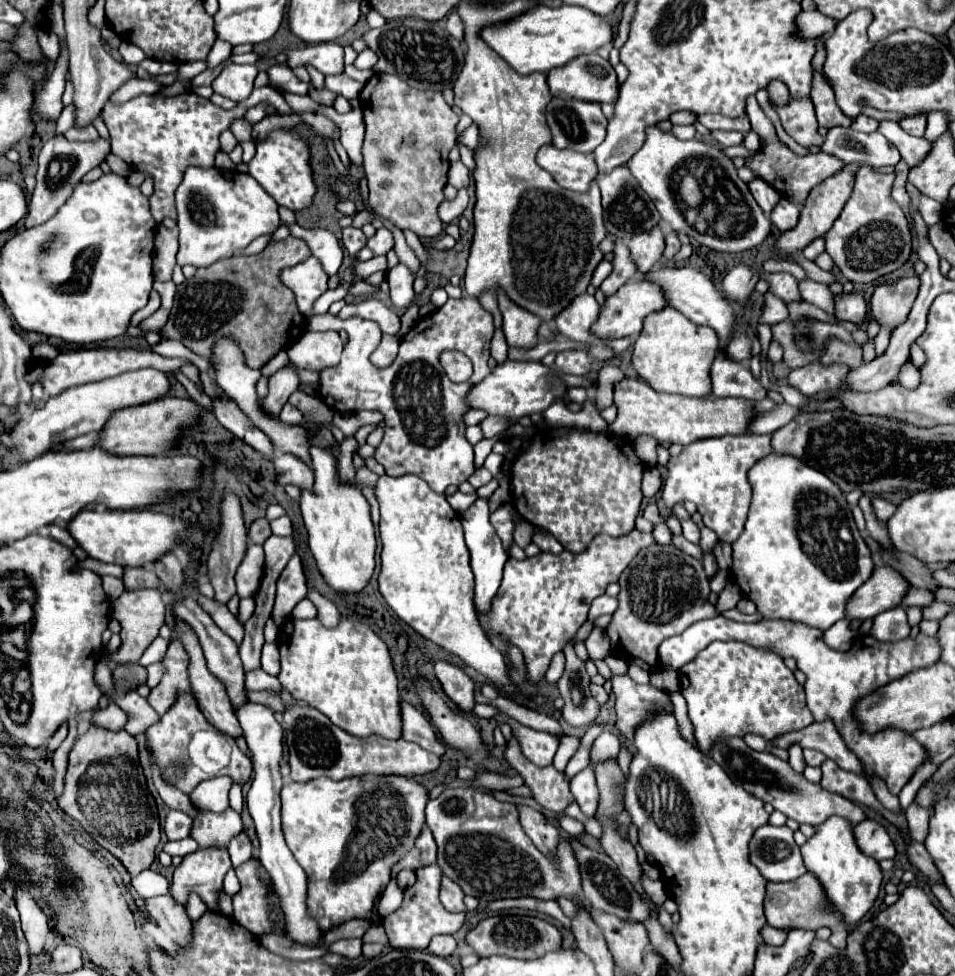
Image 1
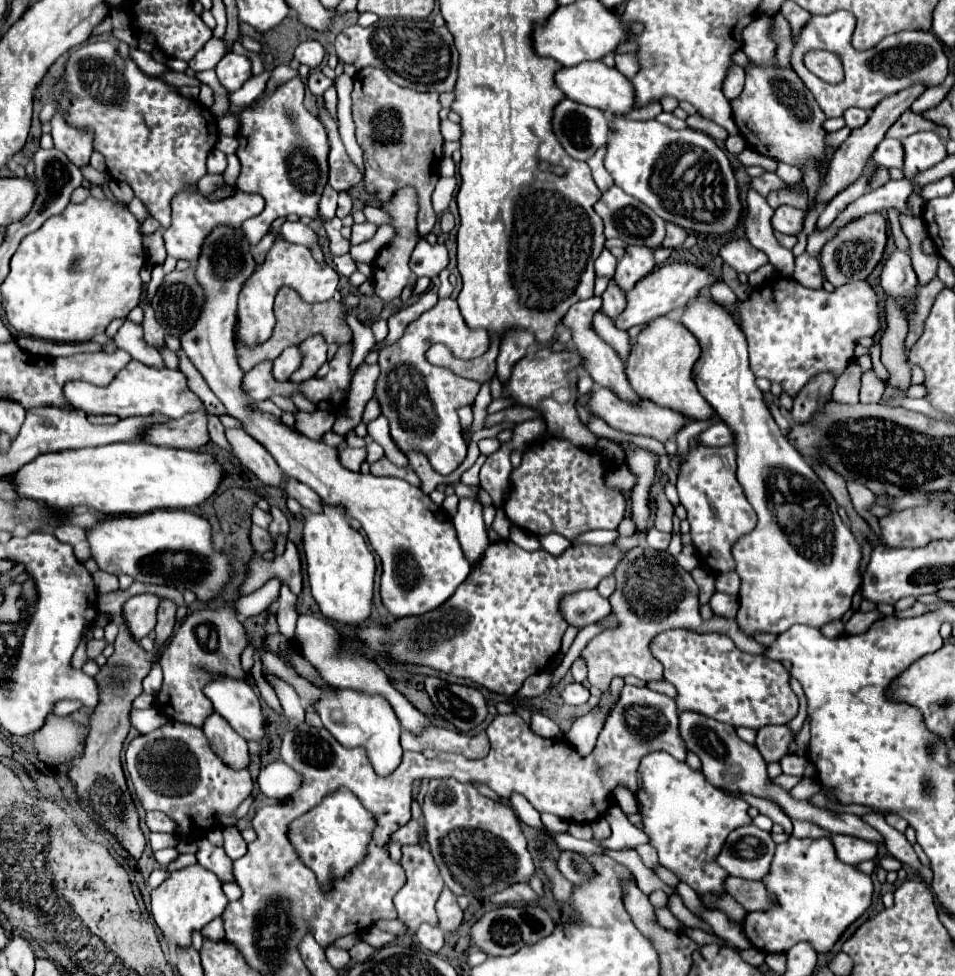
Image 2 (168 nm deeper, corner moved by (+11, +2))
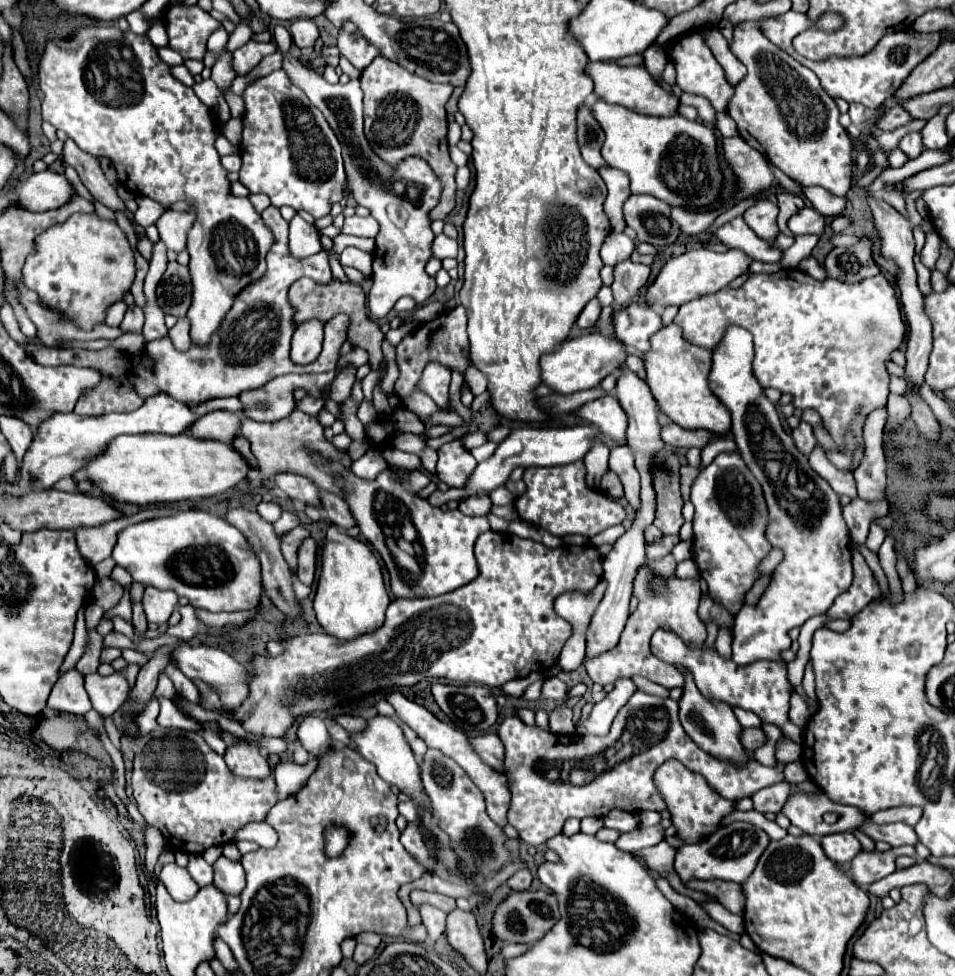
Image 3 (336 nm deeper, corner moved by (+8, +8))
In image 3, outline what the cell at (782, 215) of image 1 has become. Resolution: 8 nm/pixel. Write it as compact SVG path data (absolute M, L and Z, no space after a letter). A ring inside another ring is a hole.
M802 207L798 213L794 213L788 219L788 227L794 235L806 235L806 233L816 233L822 235L824 231L824 217L812 209L812 207Z

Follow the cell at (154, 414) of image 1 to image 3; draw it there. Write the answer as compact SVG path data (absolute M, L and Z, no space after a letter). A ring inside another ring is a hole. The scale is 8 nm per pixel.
M210 411L198 417L190 425L190 435L198 439L214 439L214 441L232 441L240 427L240 415L232 411Z

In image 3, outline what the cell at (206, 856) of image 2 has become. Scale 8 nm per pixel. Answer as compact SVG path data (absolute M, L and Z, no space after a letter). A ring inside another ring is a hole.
M224 855L218 857L214 863L214 885L218 885L218 889L222 889L226 895L240 895L246 885L240 861L232 861Z

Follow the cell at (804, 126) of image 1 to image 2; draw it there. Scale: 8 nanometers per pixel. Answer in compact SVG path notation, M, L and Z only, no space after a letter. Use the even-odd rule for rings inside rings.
M749 61L745 67L743 93L731 101L731 109L733 121L745 137L749 149L755 149L773 161L795 165L801 173L811 159L817 161L819 169L823 167L827 149L823 143L827 135L823 123L827 117L793 69L781 67L777 61L775 67L755 67L755 63Z

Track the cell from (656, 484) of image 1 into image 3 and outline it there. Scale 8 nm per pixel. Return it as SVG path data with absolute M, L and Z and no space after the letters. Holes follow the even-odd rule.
M606 471L602 481L600 481L600 489L608 495L608 497L614 497L614 499L620 499L624 495L624 489L622 489L622 483L618 479L618 475L614 471Z

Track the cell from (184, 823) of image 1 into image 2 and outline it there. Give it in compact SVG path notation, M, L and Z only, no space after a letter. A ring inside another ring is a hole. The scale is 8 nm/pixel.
M151 811L145 815L145 823L149 827L149 831L161 831L161 833L175 833L177 825L165 815L165 813L159 813L159 811Z

